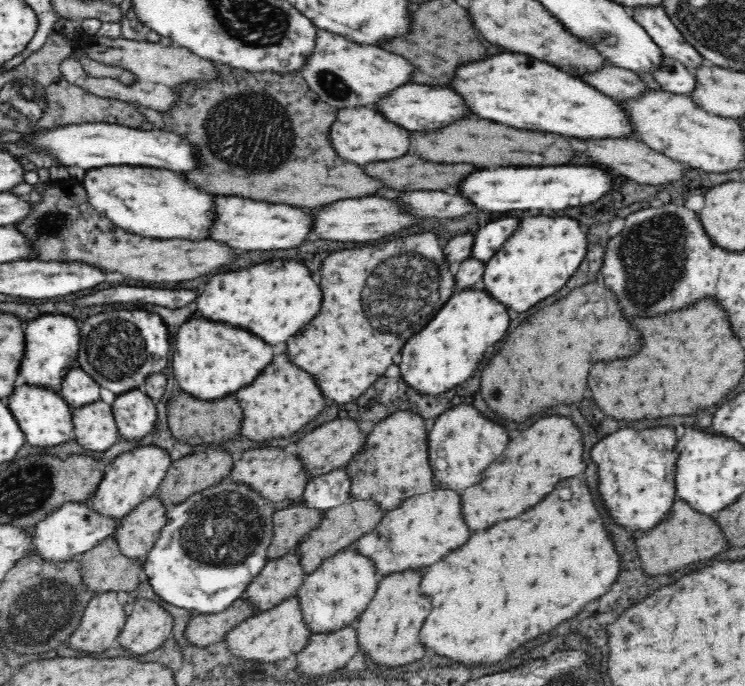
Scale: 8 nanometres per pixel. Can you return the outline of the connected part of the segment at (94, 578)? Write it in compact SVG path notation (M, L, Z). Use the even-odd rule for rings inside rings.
M115 535L82 553L79 560L85 585L94 593L113 590L127 596L140 586L144 574L144 561L122 554Z

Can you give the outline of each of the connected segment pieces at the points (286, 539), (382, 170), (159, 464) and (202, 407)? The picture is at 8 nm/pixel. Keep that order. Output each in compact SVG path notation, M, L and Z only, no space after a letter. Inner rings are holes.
M306 504L289 506L273 514L273 537L267 550L267 558L276 559L298 546L306 535L323 519L324 512L310 509Z
M404 156L390 162L370 162L364 166L364 172L372 178L378 178L386 184L390 190L446 190L456 188L460 180L464 180L474 166L468 164L436 164L436 162L424 162L418 156Z
M152 444L135 445L108 464L103 479L88 503L96 512L119 521L144 499L156 494L172 463L170 453L165 448Z
M180 391L168 402L166 421L174 439L190 445L202 442L223 442L240 432L242 410L236 398L223 397L216 401L204 401L192 394Z

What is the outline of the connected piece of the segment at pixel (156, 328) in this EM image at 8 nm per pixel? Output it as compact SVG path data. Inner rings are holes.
M110 310L96 316L90 316L80 324L82 344L80 344L77 366L80 364L102 388L110 390L115 395L127 393L130 389L144 389L146 378L160 373L170 362L170 336L166 324L158 314L144 310Z

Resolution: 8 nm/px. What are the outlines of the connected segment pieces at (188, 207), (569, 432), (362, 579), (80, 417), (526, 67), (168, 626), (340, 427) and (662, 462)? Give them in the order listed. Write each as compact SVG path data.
M101 166L85 172L81 180L89 203L116 226L150 238L208 238L214 196L180 180L174 171L149 166Z
M546 416L534 422L520 438L512 440L504 454L484 470L482 480L470 486L462 494L462 512L470 530L492 526L500 520L508 520L538 504L554 486L568 476L576 476L586 470L582 464L582 434L570 418Z
M354 547L342 548L334 556L304 577L297 597L301 604L304 622L312 633L331 633L348 626L366 610L378 588L376 566L370 558L360 556Z
M100 402L100 404L88 406L88 408L84 408L84 410L72 408L71 412L72 422L74 423L74 438L78 441L78 444L86 448L86 450L97 450L98 452L108 450L112 444L120 439L119 430L115 424L113 411L109 404Z
M498 53L496 56L487 56L476 62L460 64L460 66L456 66L454 72L456 72L456 78L450 82L448 88L454 88L464 98L464 104L470 108L470 112L476 114L478 118L494 120L494 122L514 126L514 128L556 132L556 134L564 134L568 138L631 137L626 134L632 132L632 125L617 101L572 74L533 56L528 58L526 54Z
M135 599L129 605L124 628L116 640L116 646L146 654L164 644L172 635L173 618L159 603L148 599Z
M338 418L338 420L318 426L310 434L305 434L300 438L297 442L297 455L303 460L304 466L312 477L320 476L334 468L345 467L354 455L363 449L367 438L368 434L361 432L356 420Z
M670 426L646 428L642 432L624 428L602 438L592 448L590 456L598 464L600 474L600 494L616 524L630 530L650 530L666 518L676 500L672 478L678 460L678 452L674 450L676 442L676 430Z

